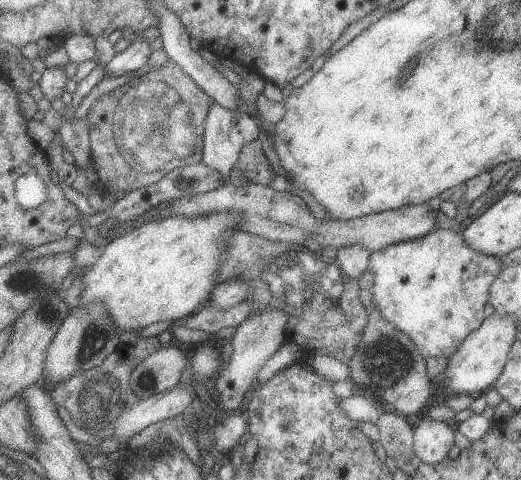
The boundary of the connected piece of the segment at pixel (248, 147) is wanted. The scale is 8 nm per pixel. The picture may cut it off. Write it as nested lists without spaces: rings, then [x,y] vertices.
[[[258,138],[242,145],[235,165],[238,165],[238,169],[242,169],[242,173],[253,184],[268,186],[274,177]]]

